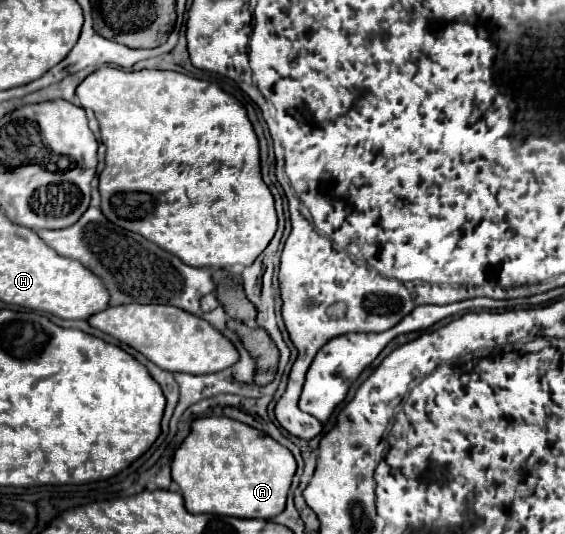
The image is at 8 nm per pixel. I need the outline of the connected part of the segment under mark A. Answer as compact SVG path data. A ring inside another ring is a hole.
M198 418L192 422L190 434L178 446L172 460L172 480L180 486L184 506L190 514L220 514L236 518L262 518L278 516L286 506L286 496L296 472L296 460L288 448L278 444L268 434L230 418Z

